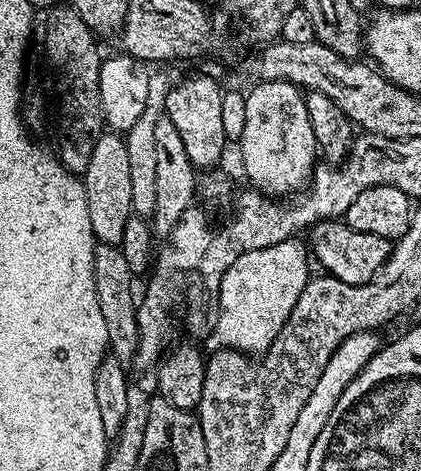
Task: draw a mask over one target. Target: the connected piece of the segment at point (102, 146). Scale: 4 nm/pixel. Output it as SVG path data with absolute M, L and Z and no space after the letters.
M102 132L95 143L91 159L83 174L87 211L91 215L91 231L103 245L120 246L129 217L134 216L131 203L131 166L127 163L127 147L122 134Z

